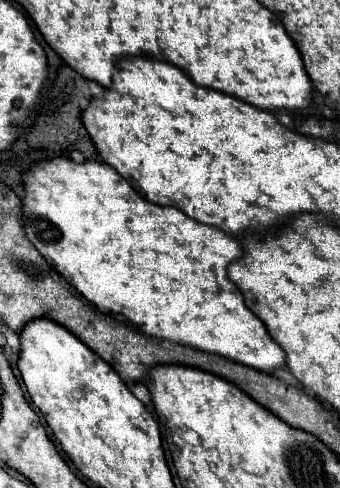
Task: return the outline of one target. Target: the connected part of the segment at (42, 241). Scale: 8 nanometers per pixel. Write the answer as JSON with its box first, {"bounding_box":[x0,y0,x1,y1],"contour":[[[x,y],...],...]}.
{"bounding_box":[22,158,286,374],"contour":[[[54,158],[54,160],[38,162],[38,164],[34,164],[30,168],[30,172],[24,174],[24,190],[26,190],[26,198],[22,200],[22,212],[24,212],[22,220],[24,220],[24,230],[26,230],[28,240],[46,258],[46,262],[50,266],[54,266],[68,280],[68,284],[72,284],[100,312],[104,312],[104,314],[108,314],[108,316],[112,316],[114,320],[120,320],[120,322],[122,322],[122,316],[124,316],[130,324],[134,324],[140,332],[148,334],[148,336],[156,336],[160,340],[170,340],[170,342],[192,346],[192,348],[198,348],[198,350],[204,350],[204,352],[210,352],[210,354],[218,354],[218,356],[224,356],[224,358],[228,358],[232,362],[256,368],[256,370],[266,372],[266,374],[272,374],[274,370],[286,368],[284,350],[270,338],[270,334],[268,334],[266,326],[262,324],[262,320],[256,318],[256,314],[252,314],[246,308],[242,292],[228,278],[228,266],[232,262],[240,260],[242,254],[244,254],[244,250],[242,250],[242,246],[240,246],[240,242],[236,238],[222,232],[220,228],[214,228],[214,226],[192,220],[190,216],[186,216],[184,212],[180,212],[174,206],[158,206],[158,204],[142,200],[138,196],[138,192],[118,172],[114,172],[114,168],[110,168],[108,164],[100,164],[100,162],[90,162],[88,160],[84,164],[76,164],[76,162],[68,160],[68,158]]]}

